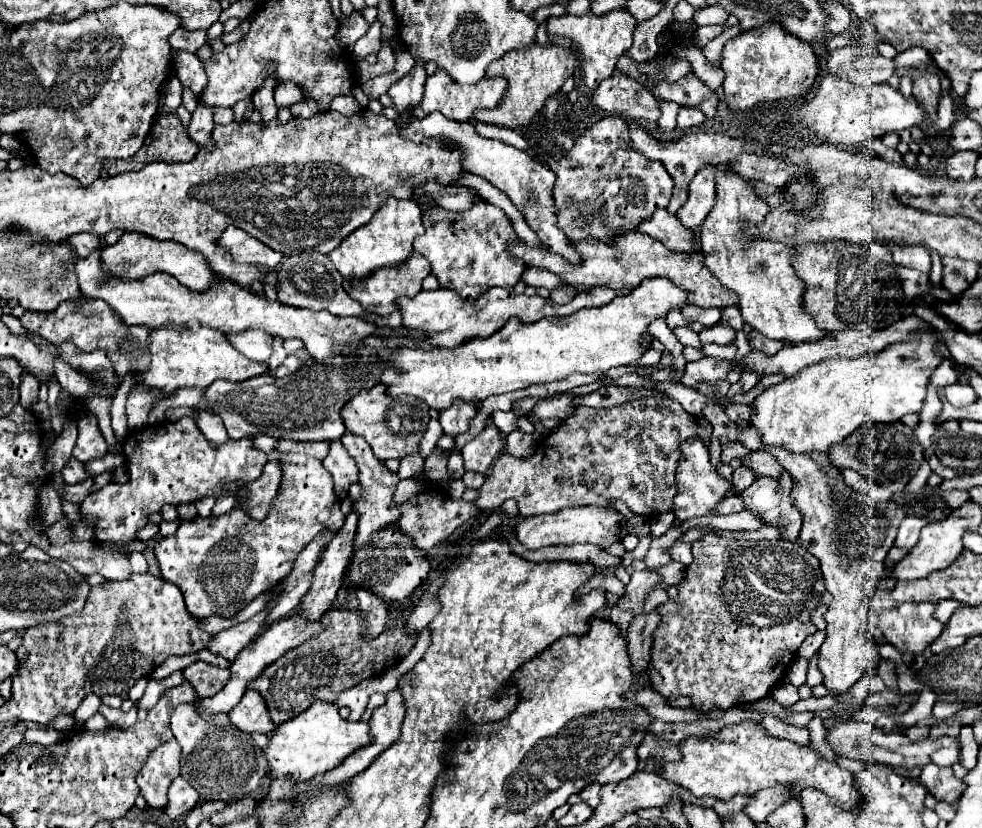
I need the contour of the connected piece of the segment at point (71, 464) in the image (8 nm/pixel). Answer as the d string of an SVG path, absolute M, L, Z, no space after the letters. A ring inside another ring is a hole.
M71 457L71 459L67 461L67 465L63 467L63 471L61 471L61 477L63 477L65 483L75 485L75 483L81 483L81 481L89 479L89 473L87 473L87 469L85 469L85 465L83 465L81 461L75 461L75 459Z

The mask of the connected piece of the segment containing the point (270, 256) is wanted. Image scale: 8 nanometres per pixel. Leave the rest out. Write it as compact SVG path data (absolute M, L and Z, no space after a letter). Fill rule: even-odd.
M233 225L223 231L223 235L217 239L217 245L231 255L233 263L251 263L265 269L275 269L283 259L281 253L275 253L271 247Z

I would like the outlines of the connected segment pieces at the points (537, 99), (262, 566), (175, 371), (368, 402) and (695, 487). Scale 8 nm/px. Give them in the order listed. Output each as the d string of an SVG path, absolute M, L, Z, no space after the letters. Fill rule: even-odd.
M535 43L533 47L525 49L525 51L511 51L507 55L503 55L501 59L493 61L487 69L487 77L505 77L509 81L509 89L507 95L503 99L503 103L495 109L479 109L475 113L475 121L481 123L491 123L491 125L499 125L499 127L523 127L529 125L545 107L545 101L555 95L563 81L567 81L573 75L575 69L575 57L569 49L559 47L559 45L539 45Z
M285 453L281 461L285 463L283 497L279 497L275 509L271 509L267 519L255 521L241 509L233 509L231 513L217 519L197 517L193 521L183 521L175 535L163 537L155 543L155 559L159 563L163 579L175 583L183 591L187 611L193 617L197 619L205 619L211 615L233 617L251 599L275 587L279 579L287 577L291 573L297 555L307 547L307 543L311 543L311 539L319 531L333 529L337 532L342 527L345 515L340 509L340 500L333 491L333 479L327 473L327 469L321 465L321 461L295 453Z
M189 325L181 329L153 329L149 337L149 351L151 351L151 367L143 375L143 383L163 393L173 393L181 387L195 387L205 389L215 379L225 381L245 381L269 371L267 363L257 363L243 357L225 337L223 331L203 327L203 325Z
M375 385L373 389L359 391L341 409L341 417L345 429L357 437L363 437L371 445L373 455L385 461L391 457L401 459L419 451L419 439L425 435L429 423L429 409L415 397L387 397L387 393L383 393L383 385Z
M691 439L683 443L683 457L677 469L677 481L679 481L679 493L675 497L675 507L673 513L677 519L689 519L689 517L709 517L717 515L715 509L731 489L731 483L723 479L717 469L709 461L709 451L701 443L701 439Z

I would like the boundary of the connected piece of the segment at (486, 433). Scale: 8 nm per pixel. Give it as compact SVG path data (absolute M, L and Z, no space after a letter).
M489 421L483 427L483 431L463 447L465 469L485 475L501 451L503 451L503 443L501 443L499 429L495 427L495 423Z

